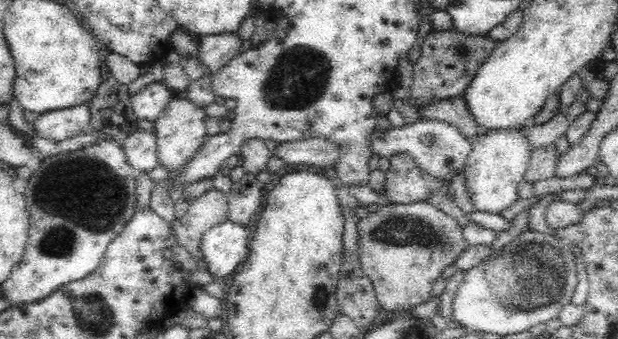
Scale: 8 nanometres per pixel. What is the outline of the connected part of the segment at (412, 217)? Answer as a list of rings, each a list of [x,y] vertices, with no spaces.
[[[425,200],[409,204],[380,206],[378,211],[358,222],[359,269],[368,277],[376,293],[377,308],[388,313],[402,313],[431,299],[434,283],[440,279],[446,267],[450,267],[456,259],[465,253],[469,246],[464,238],[458,219],[452,219],[438,207]]]

